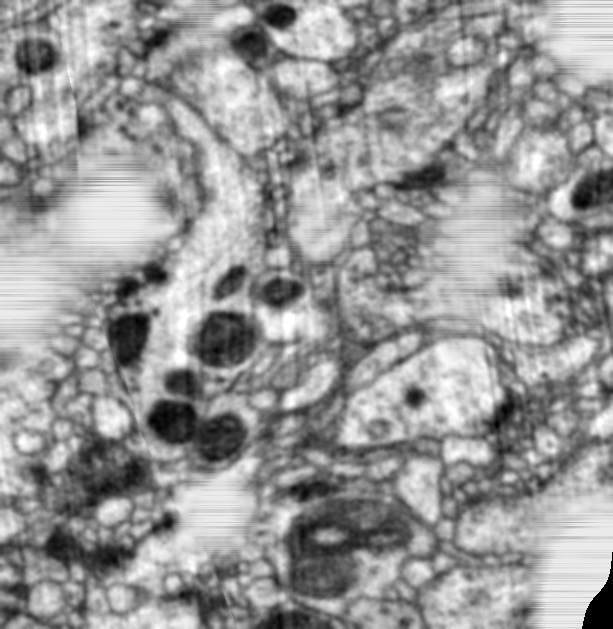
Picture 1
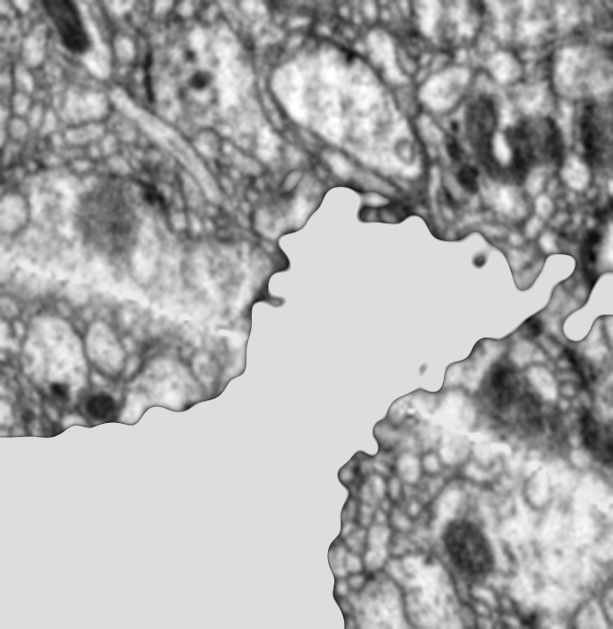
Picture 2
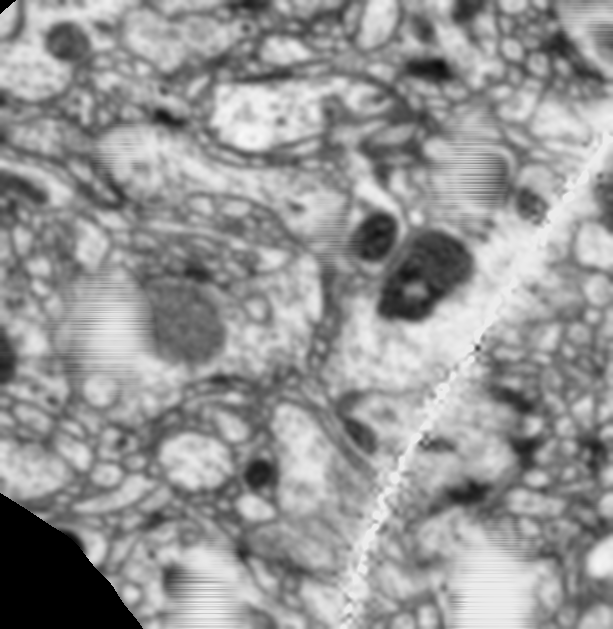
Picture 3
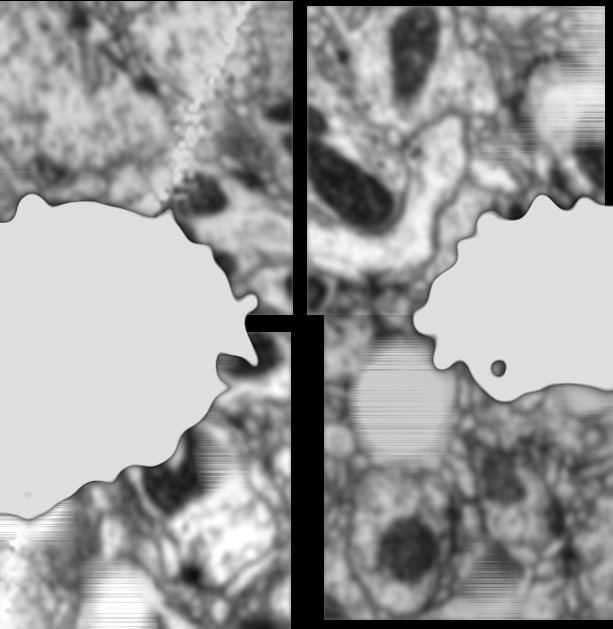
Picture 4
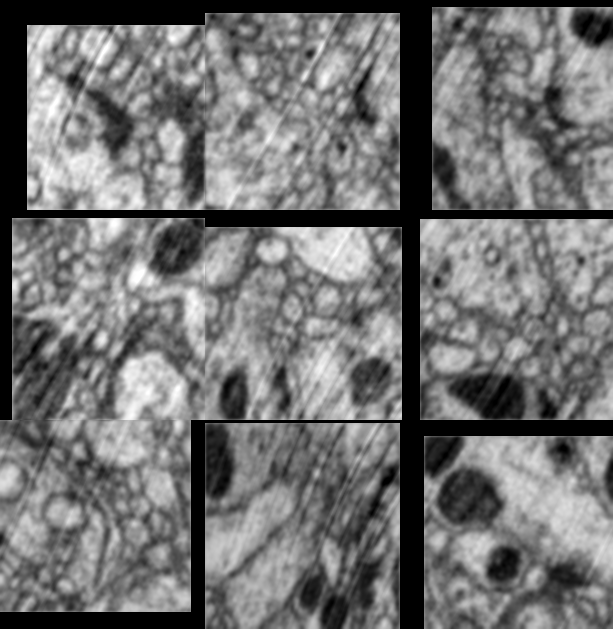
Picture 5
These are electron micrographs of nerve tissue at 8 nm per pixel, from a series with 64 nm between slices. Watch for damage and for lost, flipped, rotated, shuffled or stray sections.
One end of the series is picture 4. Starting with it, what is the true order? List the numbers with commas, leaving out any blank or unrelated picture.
4, 5, 1, 2, 3

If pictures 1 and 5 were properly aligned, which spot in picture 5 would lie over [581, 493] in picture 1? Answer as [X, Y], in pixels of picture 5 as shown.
[470, 174]

